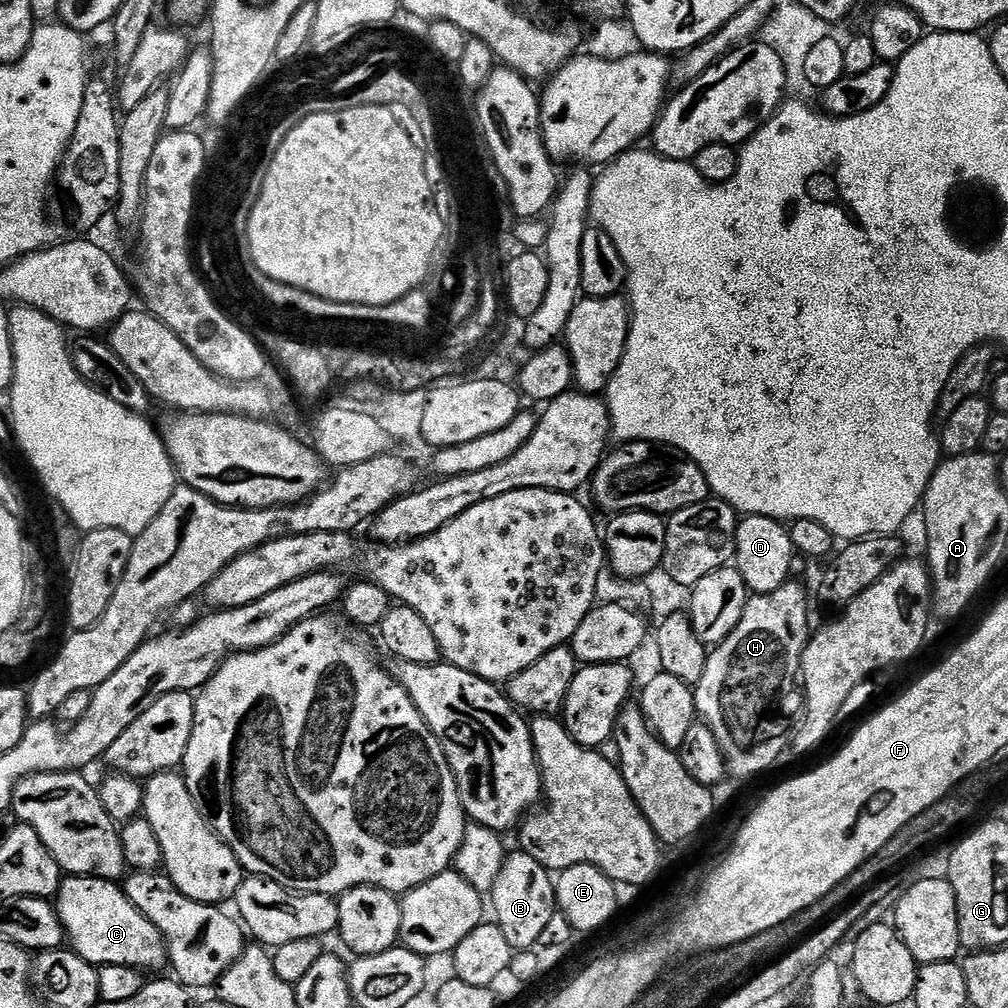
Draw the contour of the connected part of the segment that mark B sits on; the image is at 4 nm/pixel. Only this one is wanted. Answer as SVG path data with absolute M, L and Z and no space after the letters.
M519 850L505 855L498 876L490 891L490 908L496 911L494 922L506 934L506 942L514 950L532 950L542 938L542 929L558 910L556 907L556 882L553 873L542 867L530 854Z

